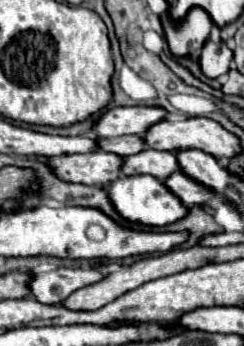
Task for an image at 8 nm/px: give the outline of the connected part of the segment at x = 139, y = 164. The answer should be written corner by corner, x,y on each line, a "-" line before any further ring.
145,149
137,155
125,157
123,163
123,173
125,175
153,175
157,179
165,179
179,171
181,167
177,165
177,157
171,151
157,151
157,149

